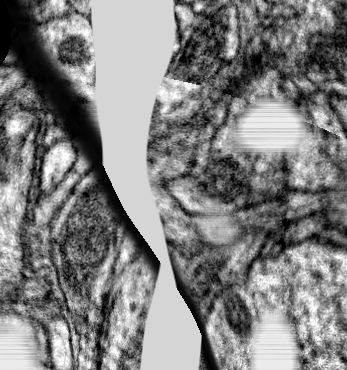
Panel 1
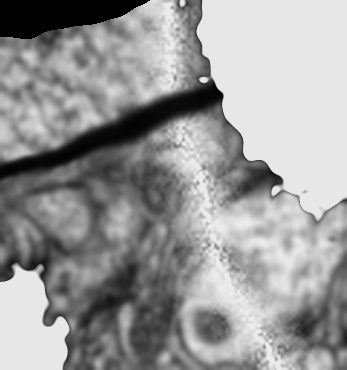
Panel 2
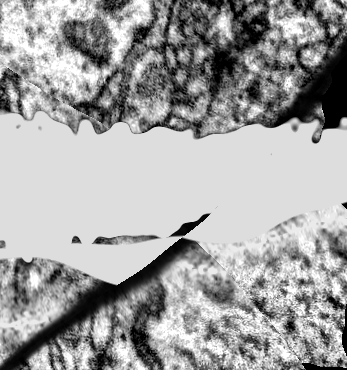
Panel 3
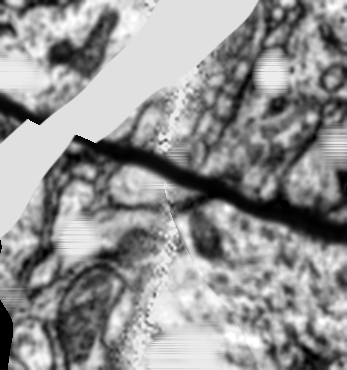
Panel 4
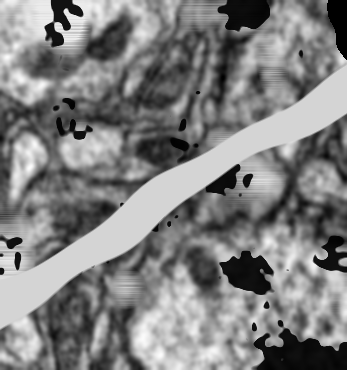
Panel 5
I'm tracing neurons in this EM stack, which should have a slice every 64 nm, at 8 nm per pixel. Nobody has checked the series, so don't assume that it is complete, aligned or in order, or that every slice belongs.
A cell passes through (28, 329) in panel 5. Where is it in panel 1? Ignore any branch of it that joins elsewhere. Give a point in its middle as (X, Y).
(64, 360)

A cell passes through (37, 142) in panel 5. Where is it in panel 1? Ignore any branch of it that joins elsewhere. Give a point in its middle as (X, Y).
(58, 161)

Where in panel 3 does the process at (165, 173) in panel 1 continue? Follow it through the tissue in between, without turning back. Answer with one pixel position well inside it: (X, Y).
(150, 94)

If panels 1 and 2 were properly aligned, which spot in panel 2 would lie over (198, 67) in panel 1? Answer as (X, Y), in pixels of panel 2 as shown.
(158, 292)

